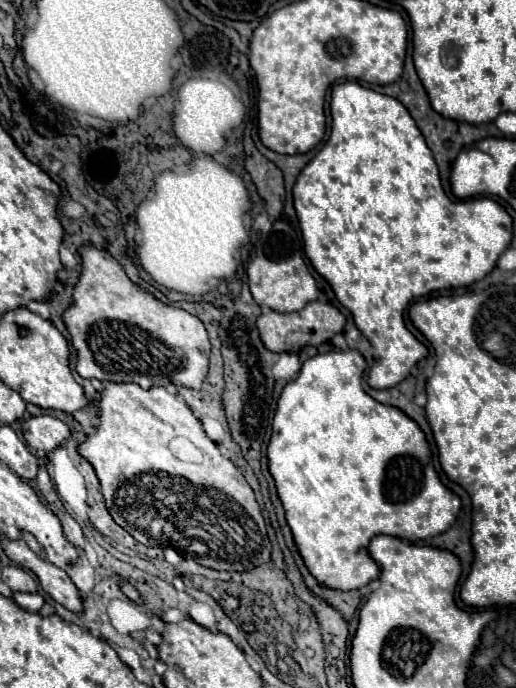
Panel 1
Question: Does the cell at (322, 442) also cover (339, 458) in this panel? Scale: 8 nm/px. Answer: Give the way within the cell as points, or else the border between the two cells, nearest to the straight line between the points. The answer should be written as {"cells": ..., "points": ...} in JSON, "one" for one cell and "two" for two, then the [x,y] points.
{"cells":"one","points":[[333,447]]}

